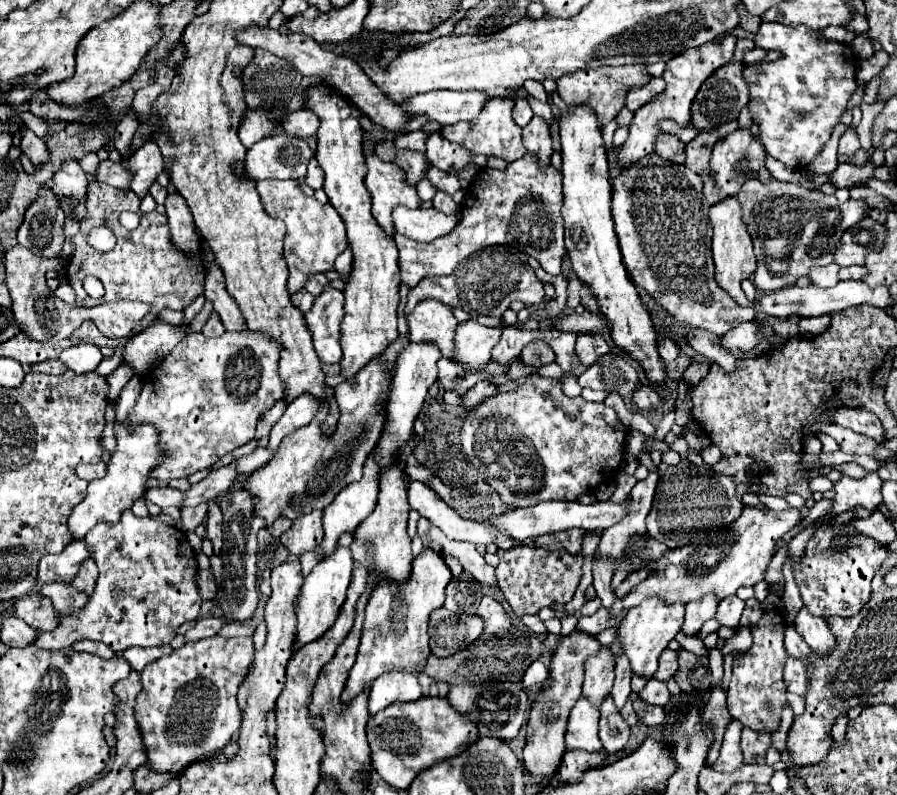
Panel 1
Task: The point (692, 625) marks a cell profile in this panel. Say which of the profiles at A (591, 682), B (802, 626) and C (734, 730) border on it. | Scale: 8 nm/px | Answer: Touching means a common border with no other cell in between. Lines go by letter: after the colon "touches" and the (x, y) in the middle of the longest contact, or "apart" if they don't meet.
A: apart
B: apart
C: apart

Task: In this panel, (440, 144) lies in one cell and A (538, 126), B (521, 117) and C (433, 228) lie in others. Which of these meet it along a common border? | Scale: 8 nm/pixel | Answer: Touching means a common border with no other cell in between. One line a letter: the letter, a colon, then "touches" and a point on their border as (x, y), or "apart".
A: apart
B: apart
C: apart

